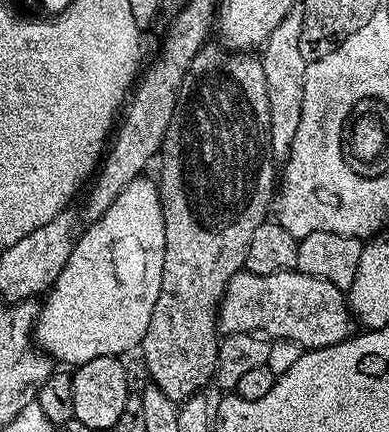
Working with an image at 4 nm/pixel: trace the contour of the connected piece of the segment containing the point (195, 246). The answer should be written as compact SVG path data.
M204 44L199 50L199 54L195 56L191 63L191 70L187 72L187 79L183 83L183 90L179 93L179 102L173 111L173 119L169 123L169 131L165 131L165 139L163 145L159 149L157 158L157 166L159 165L159 177L157 176L157 184L159 186L159 204L163 206L163 222L165 223L165 263L163 264L163 274L161 275L161 295L157 299L157 303L153 306L153 319L149 319L149 331L143 336L143 344L141 346L141 354L143 353L143 361L147 364L147 373L151 376L150 380L167 396L170 401L182 403L188 397L198 394L203 388L202 385L209 382L215 376L215 360L219 358L219 343L221 340L220 330L217 328L219 323L219 302L223 300L223 296L227 293L227 284L233 279L233 275L237 275L247 263L247 252L249 251L249 239L253 239L253 231L257 231L257 227L261 227L263 221L268 220L269 213L267 208L272 208L273 198L277 193L277 165L275 169L276 158L272 154L270 141L270 109L269 109L269 94L266 87L265 71L263 70L262 60L258 56L252 55L247 51L228 51L226 48L220 47L218 44Z

